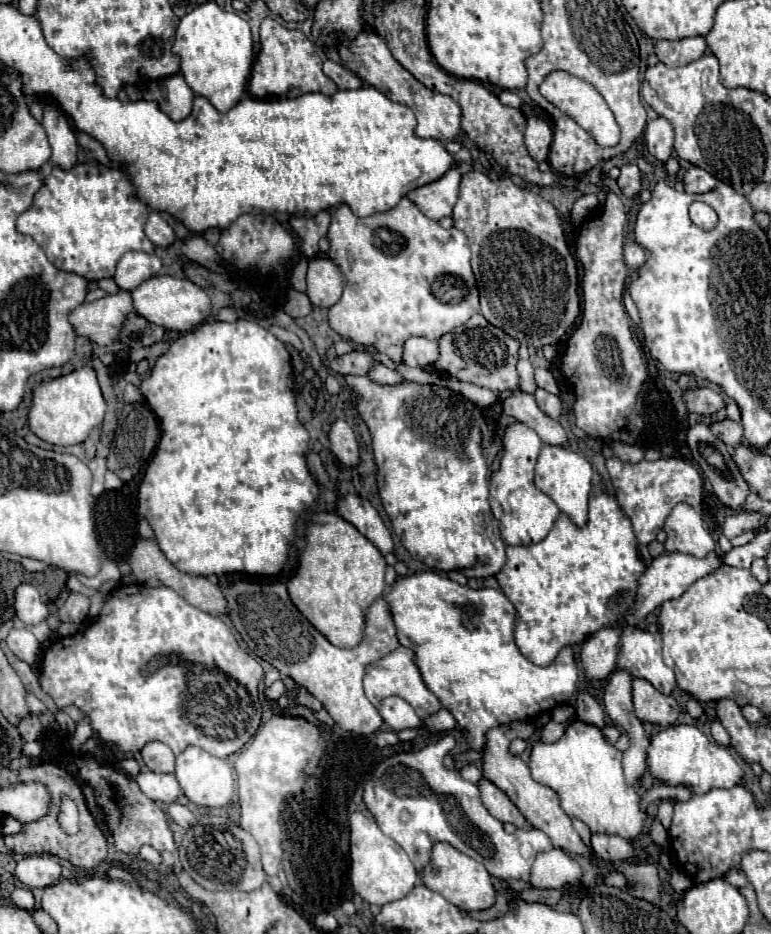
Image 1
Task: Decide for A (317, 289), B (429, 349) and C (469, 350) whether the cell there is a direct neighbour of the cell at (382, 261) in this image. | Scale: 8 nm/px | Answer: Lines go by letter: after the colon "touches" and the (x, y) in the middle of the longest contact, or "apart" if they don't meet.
A: touches (342, 276)
B: touches (417, 335)
C: touches (458, 325)

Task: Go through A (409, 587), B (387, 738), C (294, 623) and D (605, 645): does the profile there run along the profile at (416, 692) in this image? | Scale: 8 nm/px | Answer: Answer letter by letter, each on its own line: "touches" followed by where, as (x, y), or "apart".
A: touches (421, 676)
B: apart
C: touches (363, 676)
D: apart

